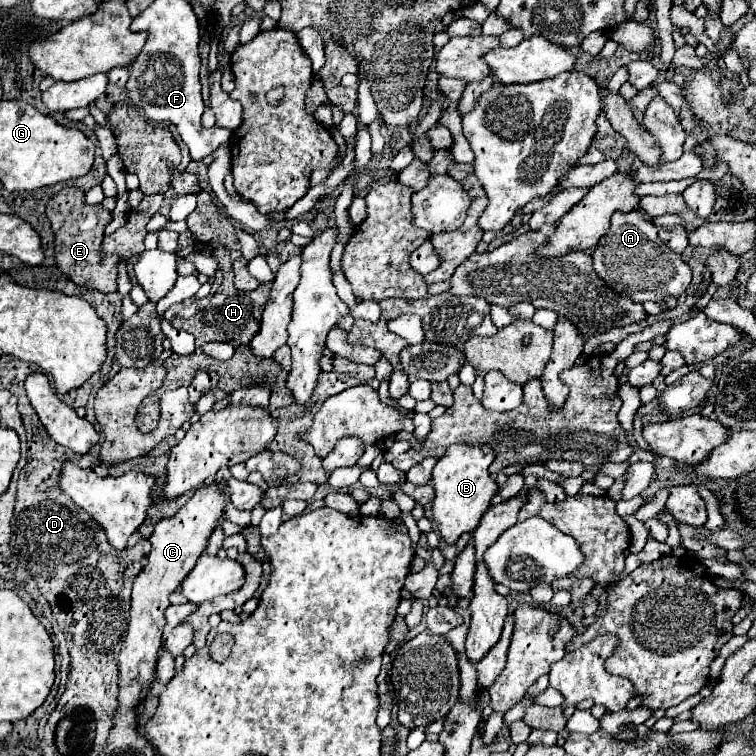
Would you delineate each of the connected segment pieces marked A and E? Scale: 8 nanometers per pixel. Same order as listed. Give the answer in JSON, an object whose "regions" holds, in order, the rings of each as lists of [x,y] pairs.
{"regions":[[[[639,210],[613,214],[609,232],[599,240],[599,248],[593,252],[593,268],[611,288],[639,302],[661,302],[669,296],[679,298],[691,284],[691,268],[681,254],[675,254],[659,240],[653,222],[645,220]]],[[[63,188],[47,204],[47,216],[55,232],[55,256],[57,268],[67,274],[77,286],[95,288],[99,292],[117,290],[117,254],[103,254],[101,240],[103,230],[111,222],[111,214],[99,204],[89,206],[85,202],[85,192],[81,188]]]]}

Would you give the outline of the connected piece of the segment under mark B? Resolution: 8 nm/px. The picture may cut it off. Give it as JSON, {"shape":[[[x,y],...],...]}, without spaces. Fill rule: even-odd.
{"shape":[[[453,444],[447,448],[447,452],[437,460],[433,468],[433,488],[435,488],[435,500],[433,500],[433,520],[445,538],[445,542],[455,544],[461,534],[473,532],[483,516],[483,512],[491,506],[491,498],[499,492],[499,486],[495,478],[489,474],[489,466],[495,460],[495,452],[491,446],[473,446],[473,444]]]}

